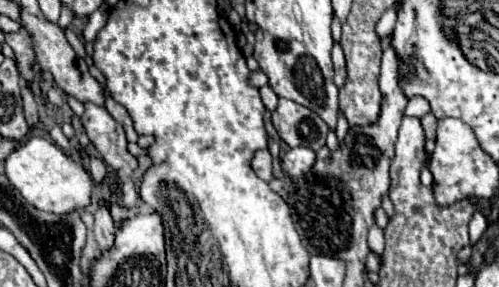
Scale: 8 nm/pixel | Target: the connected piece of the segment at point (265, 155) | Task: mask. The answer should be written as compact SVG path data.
M256 151L254 155L254 161L252 161L252 167L256 171L256 175L264 181L270 181L272 179L272 155L270 151Z

